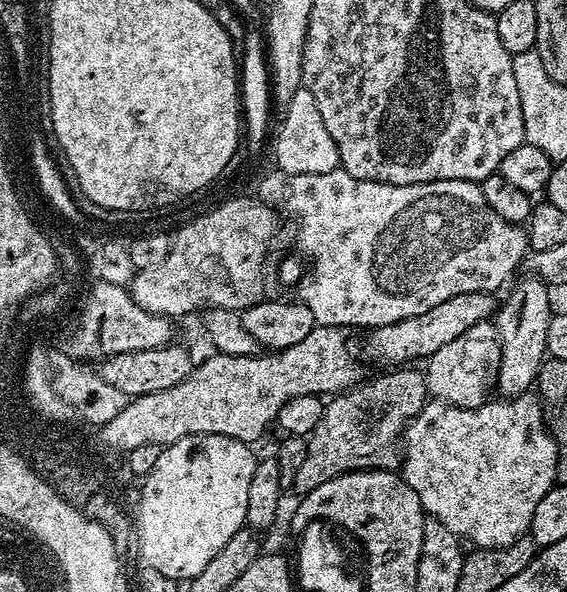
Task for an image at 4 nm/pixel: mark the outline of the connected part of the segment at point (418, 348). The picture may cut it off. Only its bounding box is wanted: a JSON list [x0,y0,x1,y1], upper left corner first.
[367,292,497,368]

